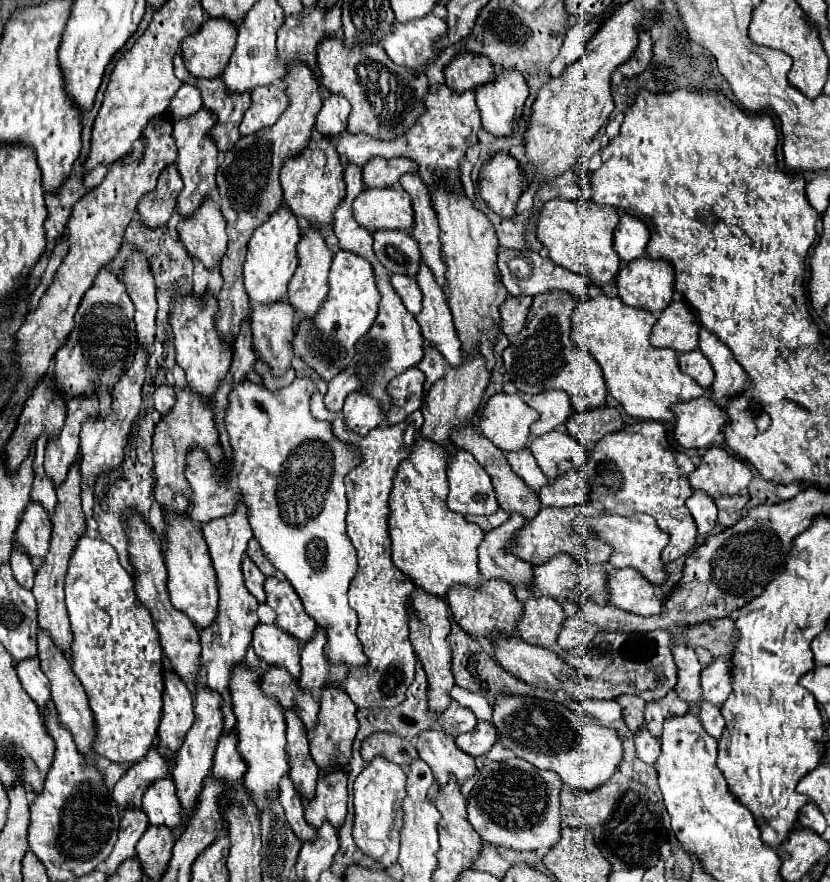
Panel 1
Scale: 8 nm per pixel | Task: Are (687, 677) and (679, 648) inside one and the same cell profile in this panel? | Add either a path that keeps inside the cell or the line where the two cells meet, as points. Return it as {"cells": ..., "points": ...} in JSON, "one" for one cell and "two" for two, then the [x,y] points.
{"cells":"one","points":[[687,673]]}

